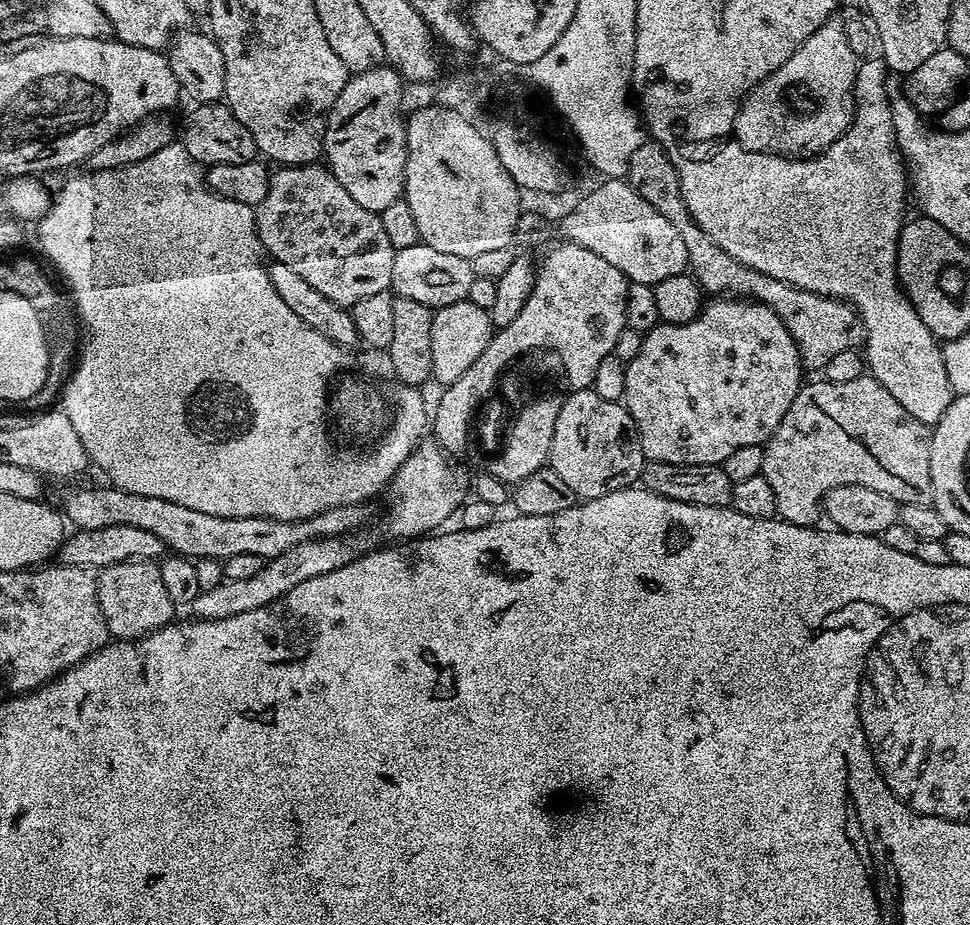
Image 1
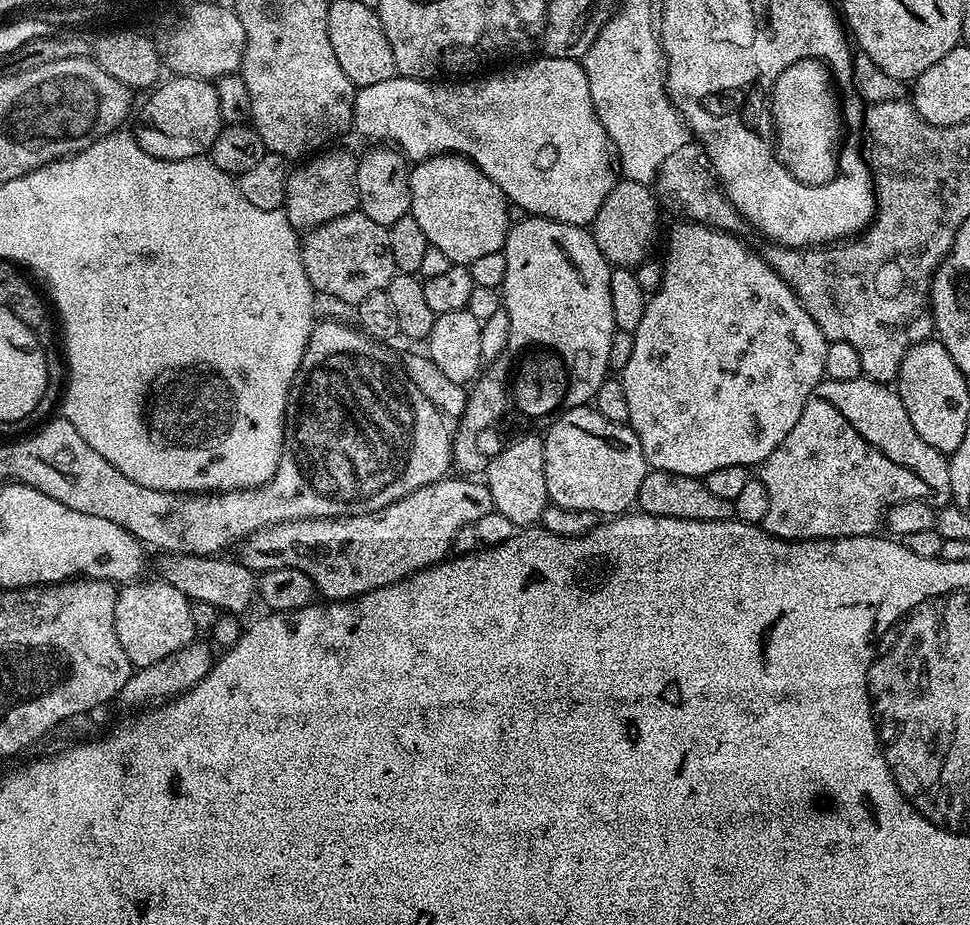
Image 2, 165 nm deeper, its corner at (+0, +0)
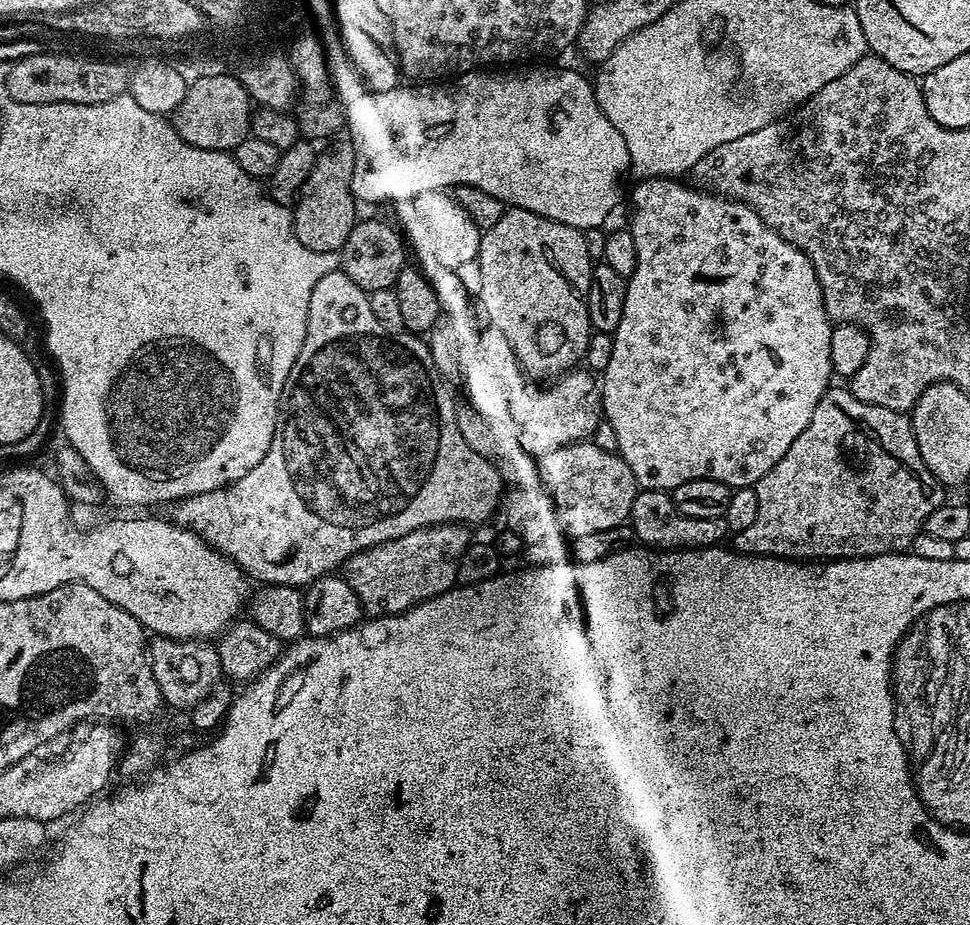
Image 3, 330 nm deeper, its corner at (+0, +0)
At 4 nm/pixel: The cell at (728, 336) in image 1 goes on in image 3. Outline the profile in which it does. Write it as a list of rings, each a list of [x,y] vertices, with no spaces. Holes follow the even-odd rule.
[[[676,178],[640,180],[632,192],[636,209],[632,212],[630,231],[634,234],[634,244],[638,250],[638,266],[634,274],[627,277],[628,290],[622,322],[618,322],[612,336],[610,362],[602,370],[604,415],[617,430],[619,455],[627,461],[641,489],[671,490],[682,486],[682,482],[694,482],[694,478],[707,476],[734,490],[751,488],[775,466],[786,450],[790,450],[794,438],[810,426],[814,406],[818,406],[822,394],[833,383],[830,334],[834,324],[826,314],[818,274],[802,250],[779,236],[752,207],[741,200],[730,200],[696,186],[687,188],[680,183],[684,182]]]

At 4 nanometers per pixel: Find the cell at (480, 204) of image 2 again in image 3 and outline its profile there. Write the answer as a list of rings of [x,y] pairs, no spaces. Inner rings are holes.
[[[451,191],[418,194],[407,205],[408,221],[404,228],[408,231],[408,240],[418,255],[428,264],[437,264],[440,270],[460,270],[463,264],[477,259],[480,254],[482,228],[472,221],[472,216],[455,200]]]

